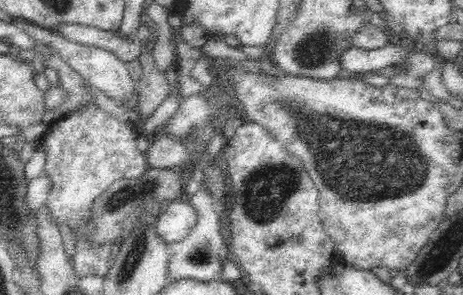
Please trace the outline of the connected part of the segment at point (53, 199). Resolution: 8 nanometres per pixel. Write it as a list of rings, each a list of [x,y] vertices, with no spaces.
[[[102,109],[79,110],[49,125],[39,147],[45,151],[45,172],[53,180],[46,207],[51,222],[67,224],[75,236],[75,253],[69,258],[79,278],[108,273],[111,243],[93,248],[84,242],[88,228],[82,228],[82,218],[106,188],[117,179],[139,178],[149,168],[146,152],[137,138],[132,123],[119,122]]]

